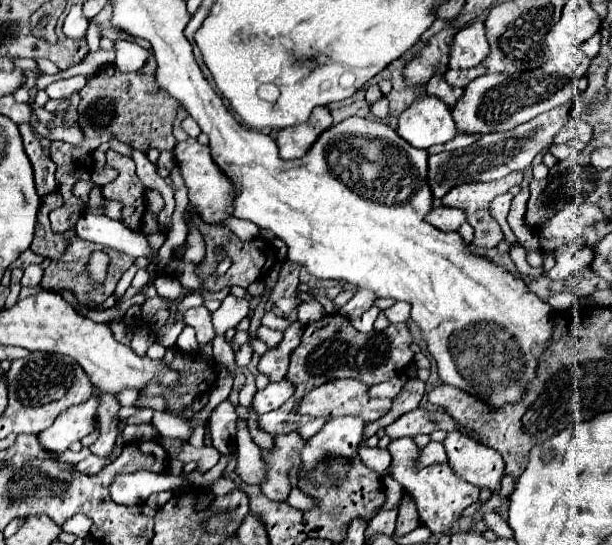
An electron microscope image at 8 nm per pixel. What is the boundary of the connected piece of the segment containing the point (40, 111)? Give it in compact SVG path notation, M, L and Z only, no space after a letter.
M36 85L29 90L30 99L28 104L30 105L33 112L37 115L38 119L44 123L51 123L53 121L53 114L46 111L44 107L41 107L35 103L35 97L37 94Z

